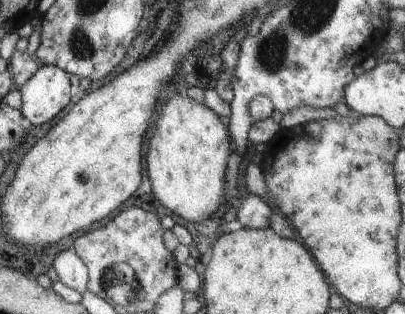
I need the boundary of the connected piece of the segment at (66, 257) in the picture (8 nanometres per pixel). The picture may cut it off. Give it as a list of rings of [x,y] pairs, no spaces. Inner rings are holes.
[[[62,251],[54,261],[54,271],[66,287],[84,294],[89,283],[89,272],[83,260],[74,251]]]

